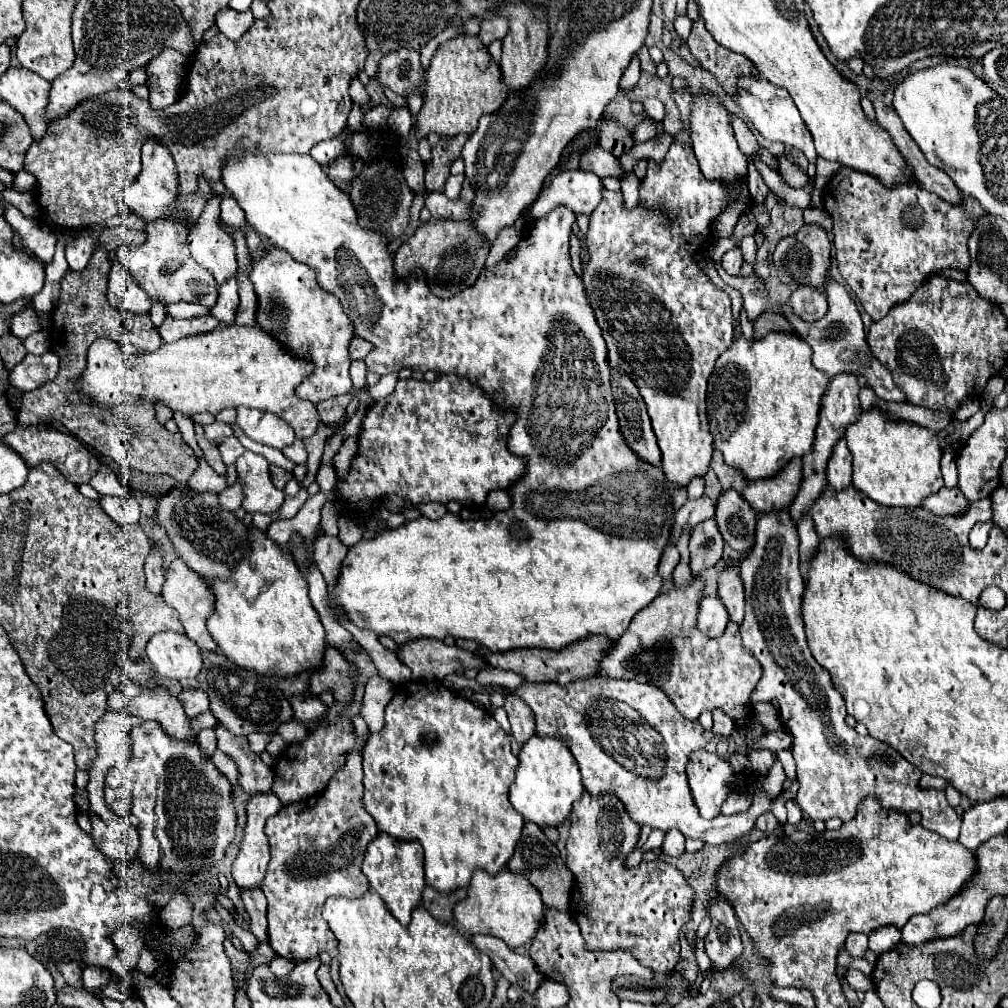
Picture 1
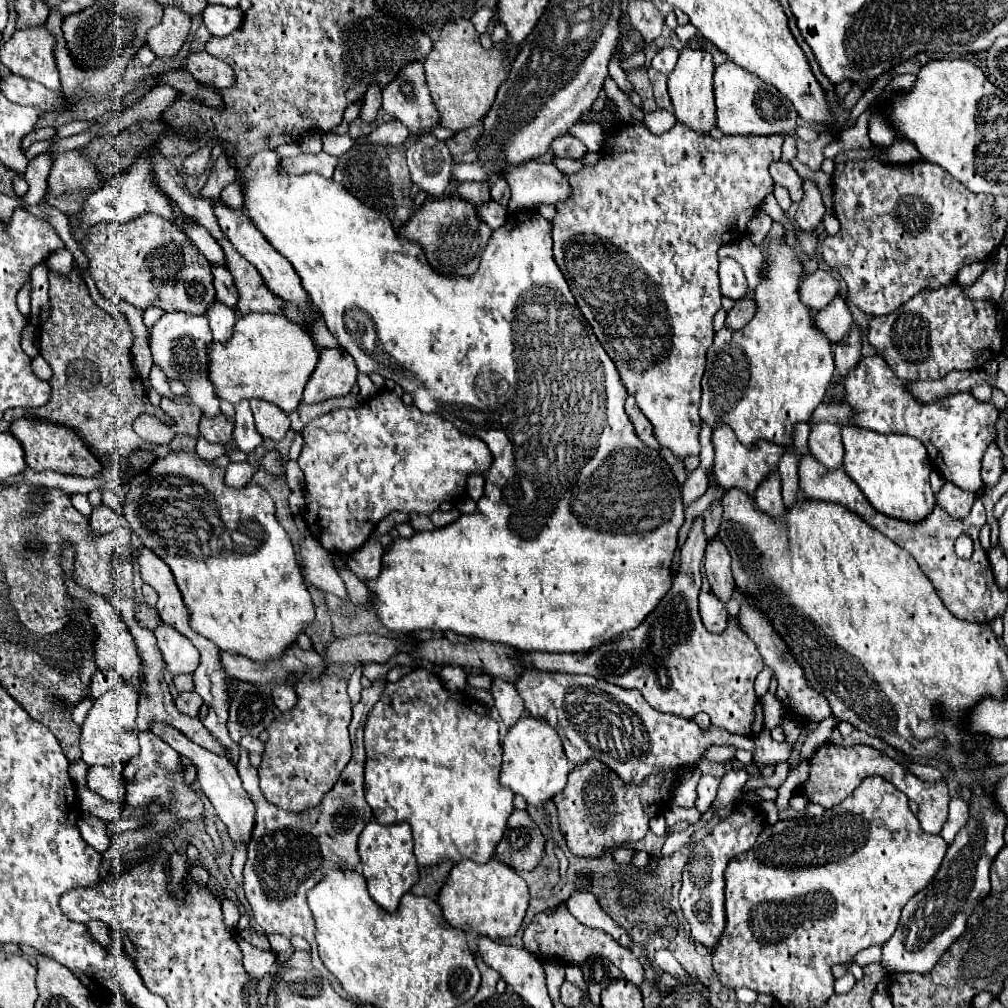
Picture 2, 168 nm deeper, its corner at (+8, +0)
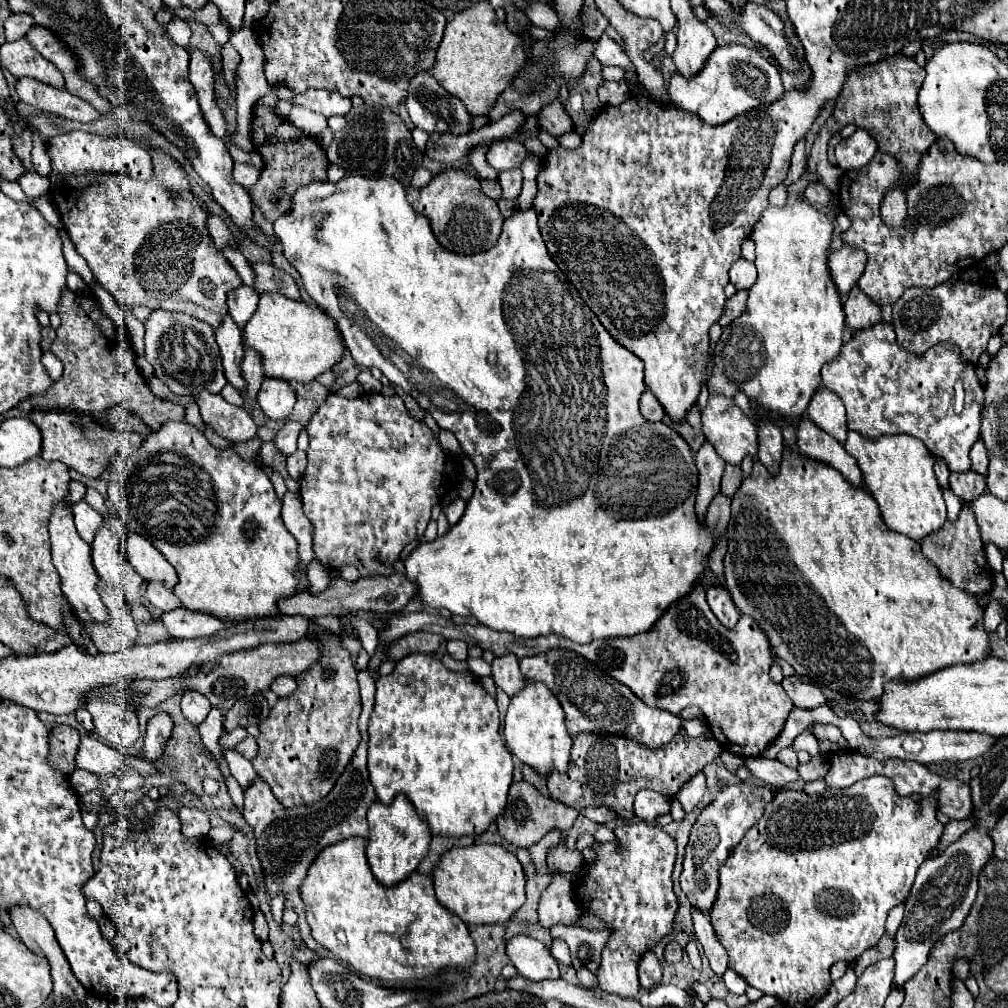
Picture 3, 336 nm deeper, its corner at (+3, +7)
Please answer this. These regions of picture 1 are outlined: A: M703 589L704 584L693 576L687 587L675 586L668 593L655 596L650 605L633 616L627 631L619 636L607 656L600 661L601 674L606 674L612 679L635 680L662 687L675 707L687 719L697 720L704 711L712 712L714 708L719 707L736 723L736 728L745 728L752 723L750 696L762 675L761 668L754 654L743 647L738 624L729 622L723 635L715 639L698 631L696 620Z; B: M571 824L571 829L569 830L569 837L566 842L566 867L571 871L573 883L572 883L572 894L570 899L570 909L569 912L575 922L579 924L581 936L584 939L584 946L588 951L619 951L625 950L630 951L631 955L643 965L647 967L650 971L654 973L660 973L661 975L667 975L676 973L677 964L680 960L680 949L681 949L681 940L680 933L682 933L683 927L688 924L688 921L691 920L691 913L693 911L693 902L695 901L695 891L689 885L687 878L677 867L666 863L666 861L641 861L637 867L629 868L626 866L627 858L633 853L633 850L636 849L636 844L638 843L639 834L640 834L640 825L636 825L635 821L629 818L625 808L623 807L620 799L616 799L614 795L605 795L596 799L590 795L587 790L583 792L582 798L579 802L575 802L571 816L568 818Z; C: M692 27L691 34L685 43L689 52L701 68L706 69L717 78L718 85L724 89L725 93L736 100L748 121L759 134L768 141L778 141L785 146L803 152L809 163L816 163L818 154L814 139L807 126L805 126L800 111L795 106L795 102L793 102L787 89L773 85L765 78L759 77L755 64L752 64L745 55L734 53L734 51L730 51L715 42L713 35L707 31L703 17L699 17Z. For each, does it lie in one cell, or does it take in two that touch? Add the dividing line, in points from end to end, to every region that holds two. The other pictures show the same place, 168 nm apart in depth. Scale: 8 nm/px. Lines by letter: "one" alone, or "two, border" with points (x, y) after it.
A: one
B: one
C: two, border (758, 76), (748, 75), (738, 80), (736, 99)

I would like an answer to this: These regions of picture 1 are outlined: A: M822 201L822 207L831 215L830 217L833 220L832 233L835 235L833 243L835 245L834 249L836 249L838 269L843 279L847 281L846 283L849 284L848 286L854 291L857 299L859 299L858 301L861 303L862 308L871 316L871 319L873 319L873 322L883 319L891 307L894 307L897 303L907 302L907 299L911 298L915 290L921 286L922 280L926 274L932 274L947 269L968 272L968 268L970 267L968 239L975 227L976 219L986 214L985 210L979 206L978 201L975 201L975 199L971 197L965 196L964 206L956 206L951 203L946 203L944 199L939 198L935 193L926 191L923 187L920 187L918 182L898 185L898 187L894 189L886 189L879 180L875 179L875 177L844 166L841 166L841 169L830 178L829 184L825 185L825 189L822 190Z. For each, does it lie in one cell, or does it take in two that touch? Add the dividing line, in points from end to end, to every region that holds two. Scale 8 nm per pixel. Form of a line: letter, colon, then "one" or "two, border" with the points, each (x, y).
A: one

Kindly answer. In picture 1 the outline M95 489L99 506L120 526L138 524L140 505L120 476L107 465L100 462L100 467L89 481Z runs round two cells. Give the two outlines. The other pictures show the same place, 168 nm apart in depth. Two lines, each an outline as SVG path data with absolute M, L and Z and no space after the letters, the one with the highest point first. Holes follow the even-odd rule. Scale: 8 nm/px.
M100 462L100 467L91 476L89 484L95 489L97 497L104 495L129 497L131 493L131 490L123 484L120 476L107 463Z
M130 493L129 497L104 495L97 497L97 500L103 511L120 526L138 524L140 505L134 494Z

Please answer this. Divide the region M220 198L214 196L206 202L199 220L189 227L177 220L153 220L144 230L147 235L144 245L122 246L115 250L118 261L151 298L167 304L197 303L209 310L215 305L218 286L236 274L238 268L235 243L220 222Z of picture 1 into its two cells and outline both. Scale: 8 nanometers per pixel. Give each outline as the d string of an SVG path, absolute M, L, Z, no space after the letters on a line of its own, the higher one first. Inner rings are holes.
M214 196L206 202L199 220L189 225L187 236L192 257L211 272L217 286L236 274L238 268L235 243L220 222L220 198Z
M162 218L148 222L144 231L147 241L141 247L122 246L115 250L116 258L141 289L151 298L167 304L197 303L212 309L218 299L217 282L211 272L192 257L187 243L187 225Z

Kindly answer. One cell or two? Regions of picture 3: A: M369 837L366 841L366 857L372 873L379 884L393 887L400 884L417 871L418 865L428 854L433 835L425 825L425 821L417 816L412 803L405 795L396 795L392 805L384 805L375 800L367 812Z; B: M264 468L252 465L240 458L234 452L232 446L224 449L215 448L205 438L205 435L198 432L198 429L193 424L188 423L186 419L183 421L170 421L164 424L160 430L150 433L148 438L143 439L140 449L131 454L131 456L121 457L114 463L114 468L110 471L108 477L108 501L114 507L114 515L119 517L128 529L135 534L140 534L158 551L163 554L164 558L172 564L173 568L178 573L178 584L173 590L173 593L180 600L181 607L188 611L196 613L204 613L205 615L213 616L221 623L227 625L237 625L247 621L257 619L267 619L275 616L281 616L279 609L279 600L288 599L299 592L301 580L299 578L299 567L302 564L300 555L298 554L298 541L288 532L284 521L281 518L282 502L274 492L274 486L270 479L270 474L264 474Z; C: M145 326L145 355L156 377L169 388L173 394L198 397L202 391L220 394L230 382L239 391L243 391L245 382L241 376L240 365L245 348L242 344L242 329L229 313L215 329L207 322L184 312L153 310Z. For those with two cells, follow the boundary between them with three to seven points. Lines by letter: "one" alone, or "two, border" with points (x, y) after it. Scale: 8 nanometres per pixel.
A: one
B: one
C: two, border (215, 329), (214, 337), (219, 347), (223, 371), (228, 382)

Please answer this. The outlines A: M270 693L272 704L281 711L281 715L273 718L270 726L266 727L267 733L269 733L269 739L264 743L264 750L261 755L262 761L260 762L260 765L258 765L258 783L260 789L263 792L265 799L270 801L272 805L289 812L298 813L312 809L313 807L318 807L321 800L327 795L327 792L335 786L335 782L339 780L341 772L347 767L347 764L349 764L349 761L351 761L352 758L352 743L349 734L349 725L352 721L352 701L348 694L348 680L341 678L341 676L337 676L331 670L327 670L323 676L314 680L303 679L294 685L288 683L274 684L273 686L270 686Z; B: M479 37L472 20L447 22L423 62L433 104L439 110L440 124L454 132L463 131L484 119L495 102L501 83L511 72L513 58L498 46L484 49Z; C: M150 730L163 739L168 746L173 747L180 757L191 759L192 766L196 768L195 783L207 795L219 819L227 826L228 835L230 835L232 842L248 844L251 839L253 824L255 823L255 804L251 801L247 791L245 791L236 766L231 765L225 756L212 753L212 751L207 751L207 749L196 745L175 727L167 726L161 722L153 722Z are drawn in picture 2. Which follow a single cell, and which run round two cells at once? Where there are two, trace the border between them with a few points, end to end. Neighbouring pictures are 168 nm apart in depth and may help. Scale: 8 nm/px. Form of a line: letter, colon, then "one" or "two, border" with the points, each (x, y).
A: two, border (293, 685), (296, 700), (288, 710), (281, 712)
B: one
C: one

